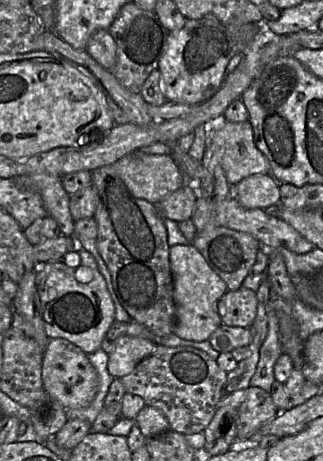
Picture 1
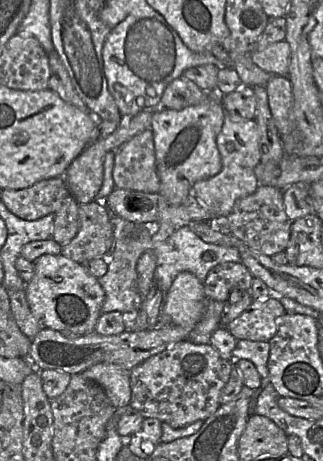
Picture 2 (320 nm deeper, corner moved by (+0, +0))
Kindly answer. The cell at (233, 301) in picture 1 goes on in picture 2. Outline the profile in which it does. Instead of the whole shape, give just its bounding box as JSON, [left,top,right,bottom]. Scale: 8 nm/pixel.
[226,295,285,342]

